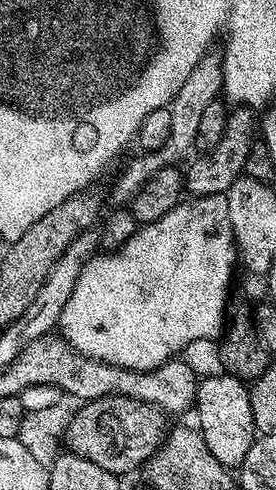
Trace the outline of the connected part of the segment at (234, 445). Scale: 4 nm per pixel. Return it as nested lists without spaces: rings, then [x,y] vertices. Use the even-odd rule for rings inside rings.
[[[227,372],[212,374],[209,378],[201,377],[196,388],[194,403],[195,425],[206,440],[206,448],[222,465],[238,468],[244,463],[246,452],[250,452],[253,442],[258,437],[254,416],[250,412],[249,387],[240,379]]]

